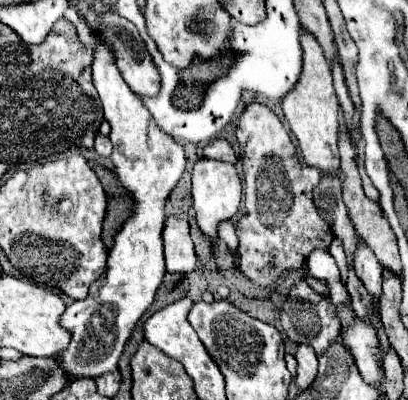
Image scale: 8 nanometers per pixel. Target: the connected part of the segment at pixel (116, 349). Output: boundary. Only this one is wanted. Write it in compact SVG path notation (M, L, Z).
M96 33L92 37L96 43L92 81L102 101L104 119L112 127L110 139L114 151L110 159L114 163L114 173L134 199L134 215L124 223L114 239L106 273L90 285L88 297L74 301L60 319L60 325L72 331L72 341L68 349L58 355L58 363L74 379L94 379L106 371L114 371L134 325L152 305L154 293L166 273L160 237L166 219L164 203L186 169L184 147L154 123L140 97L128 89L126 81L120 77L120 69L116 69L116 57L112 57L108 41L100 41Z

